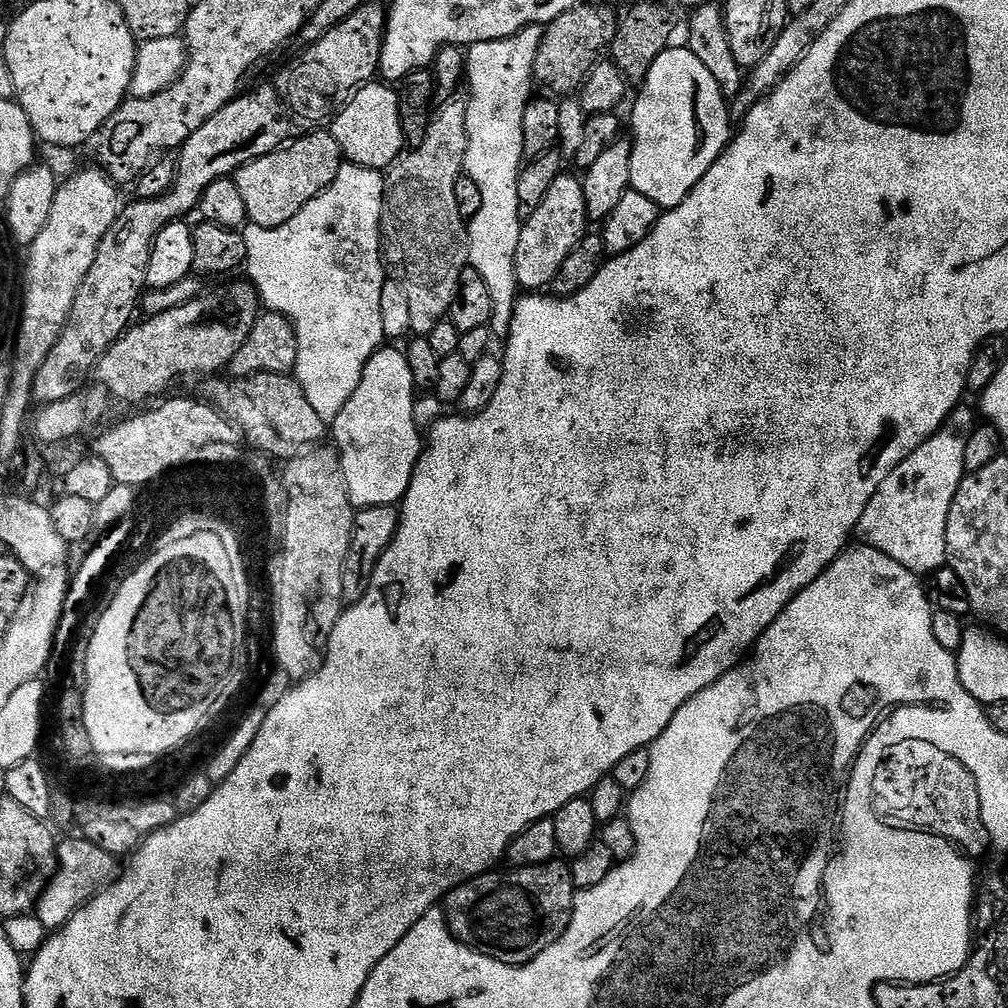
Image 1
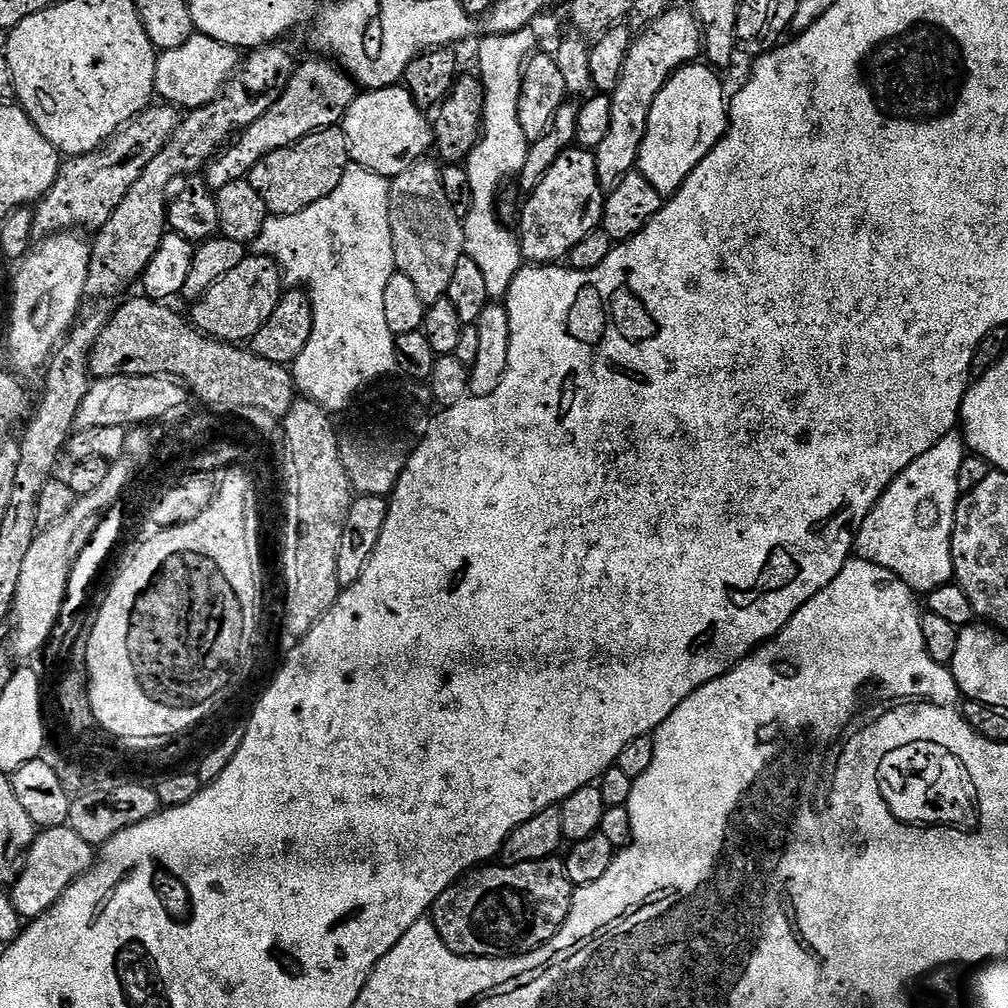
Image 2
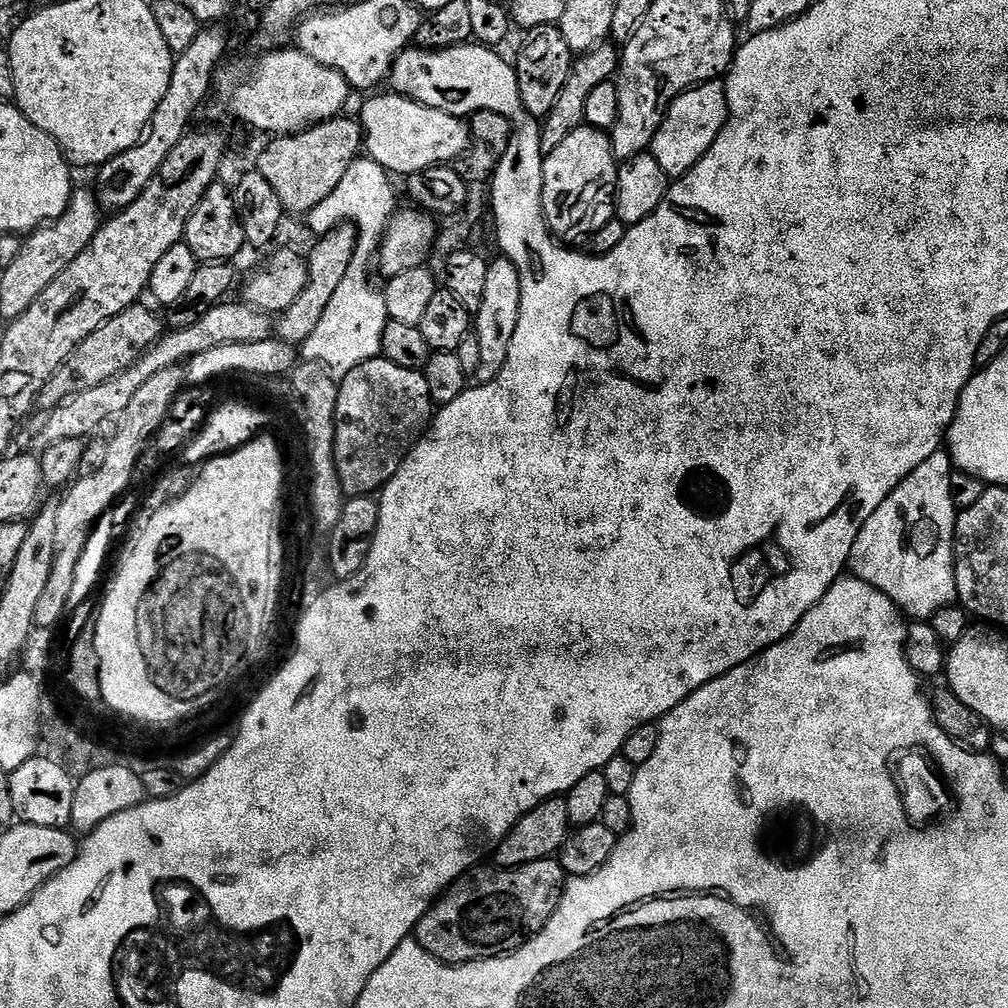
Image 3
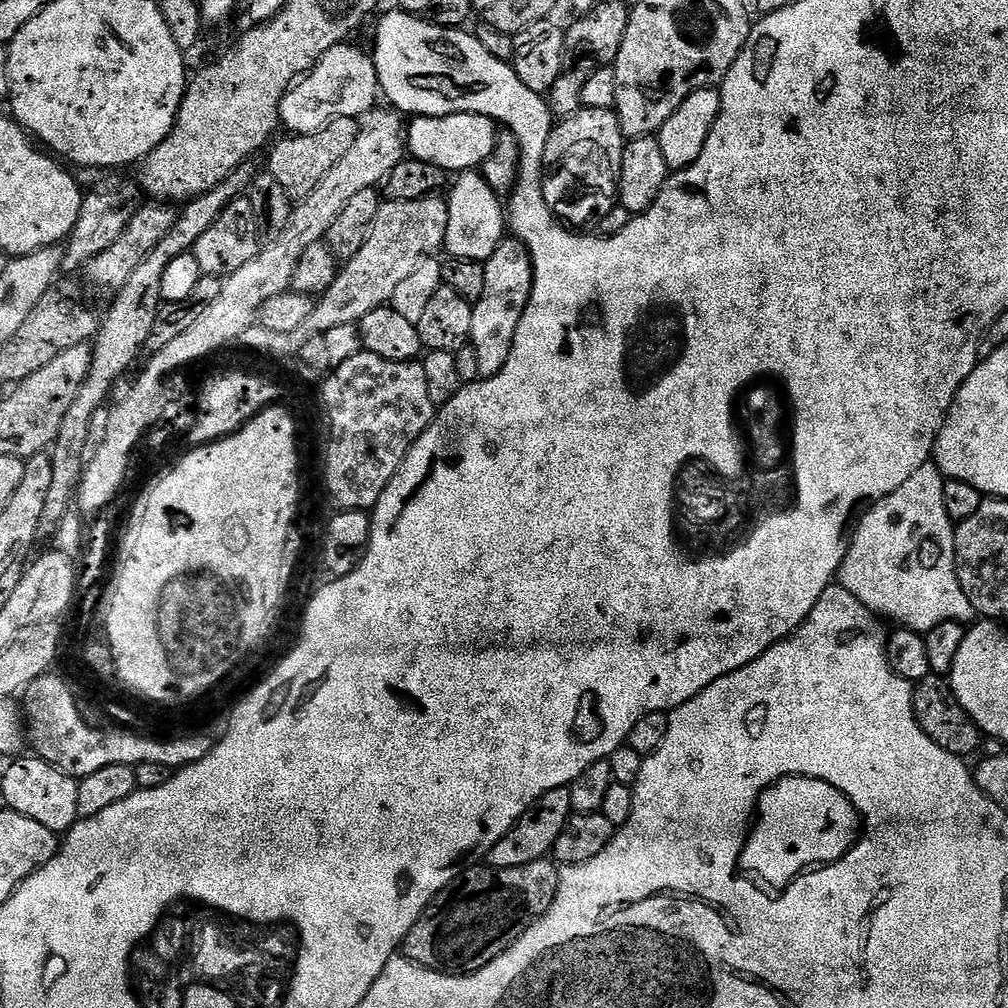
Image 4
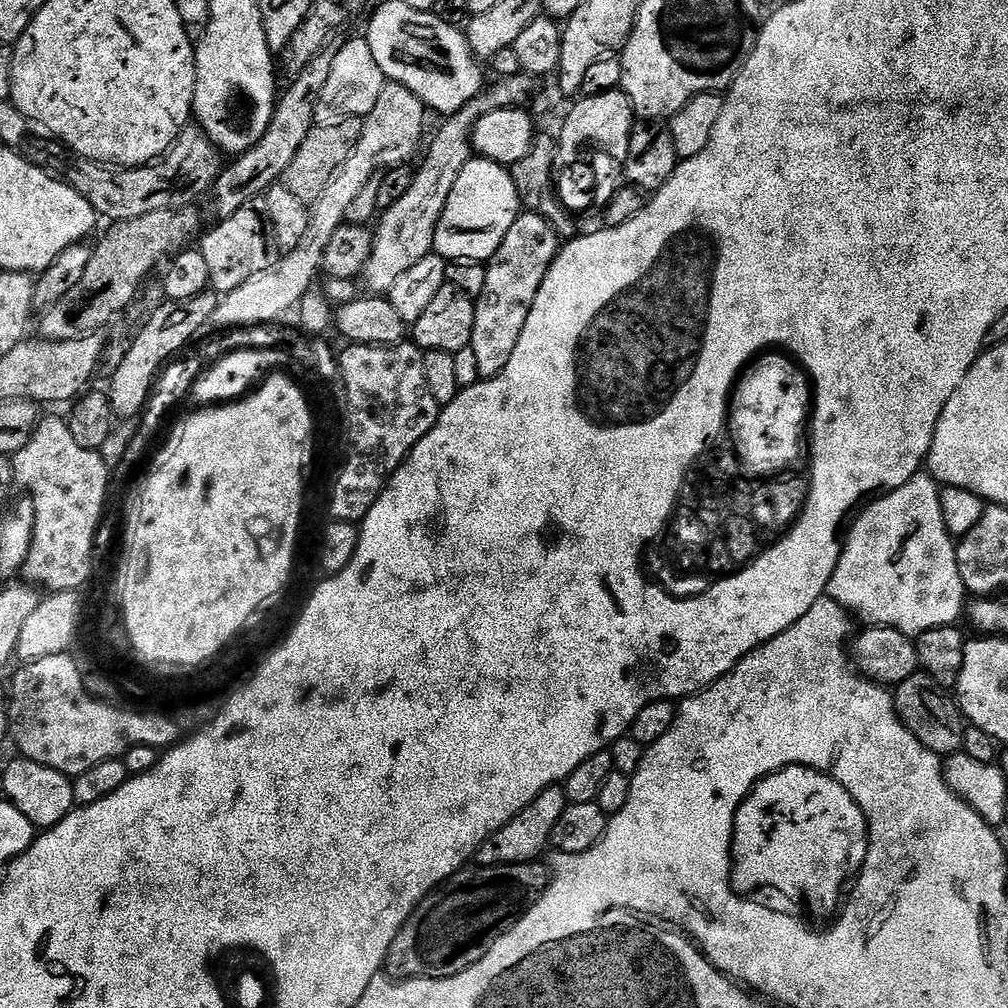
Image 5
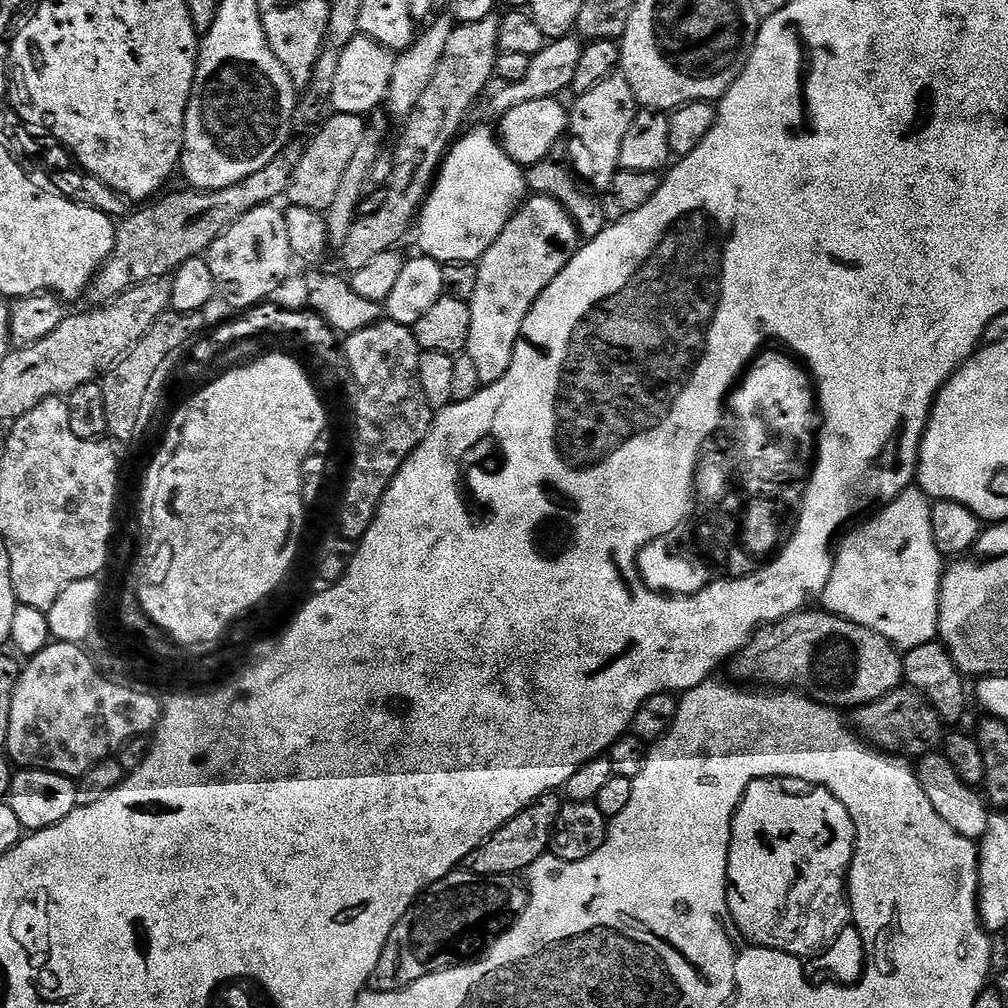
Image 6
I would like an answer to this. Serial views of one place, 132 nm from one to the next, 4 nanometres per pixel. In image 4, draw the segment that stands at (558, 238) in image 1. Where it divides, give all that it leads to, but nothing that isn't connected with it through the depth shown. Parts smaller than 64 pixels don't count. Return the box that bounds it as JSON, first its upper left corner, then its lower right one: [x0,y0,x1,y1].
[544,108,626,230]

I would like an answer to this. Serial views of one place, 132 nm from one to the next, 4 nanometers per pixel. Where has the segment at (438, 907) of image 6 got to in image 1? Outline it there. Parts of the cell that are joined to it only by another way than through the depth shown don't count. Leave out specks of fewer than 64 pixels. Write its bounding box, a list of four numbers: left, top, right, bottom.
[442,859,578,963]

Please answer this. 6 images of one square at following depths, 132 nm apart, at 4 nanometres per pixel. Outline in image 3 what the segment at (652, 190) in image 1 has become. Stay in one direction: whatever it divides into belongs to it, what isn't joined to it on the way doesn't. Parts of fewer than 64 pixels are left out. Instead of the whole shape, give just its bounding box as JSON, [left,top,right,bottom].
[652,79,728,178]

